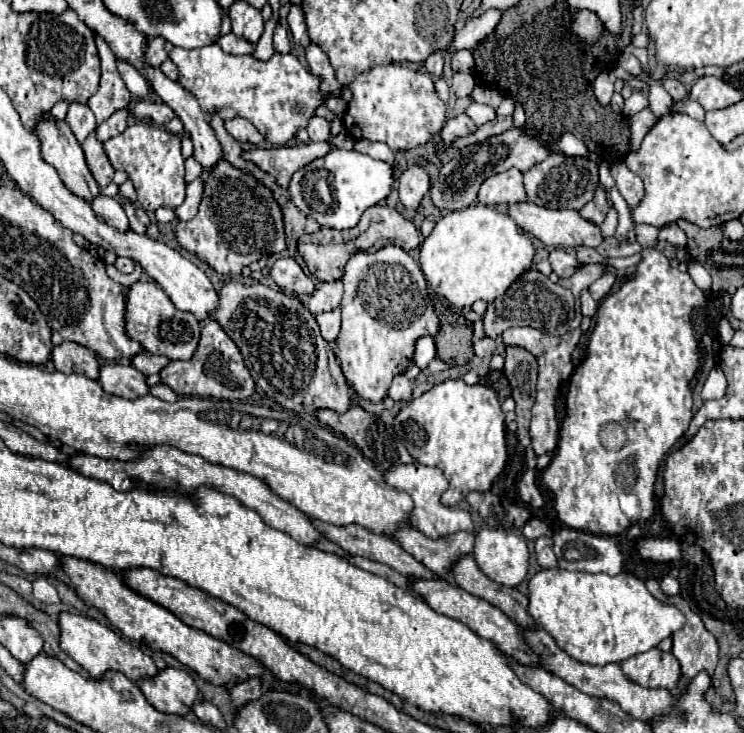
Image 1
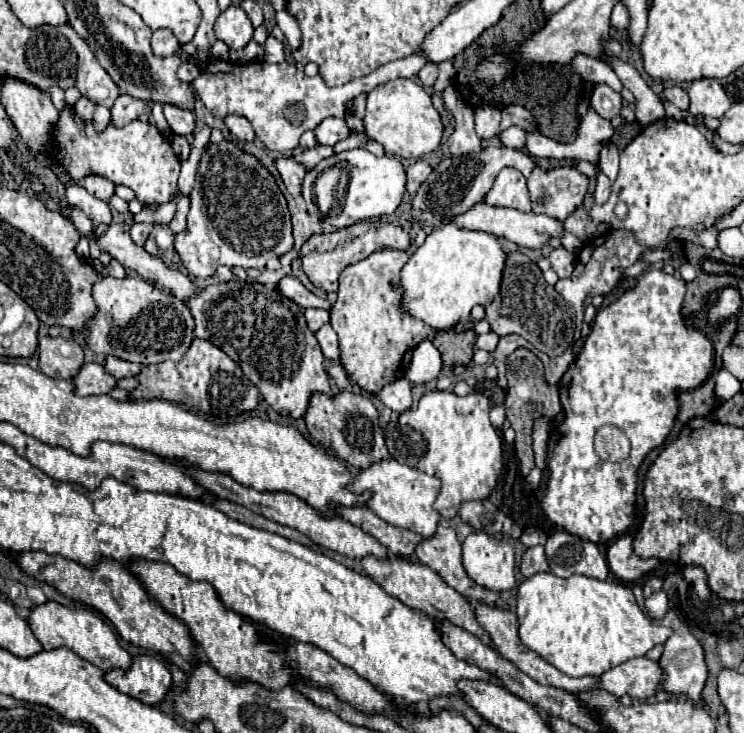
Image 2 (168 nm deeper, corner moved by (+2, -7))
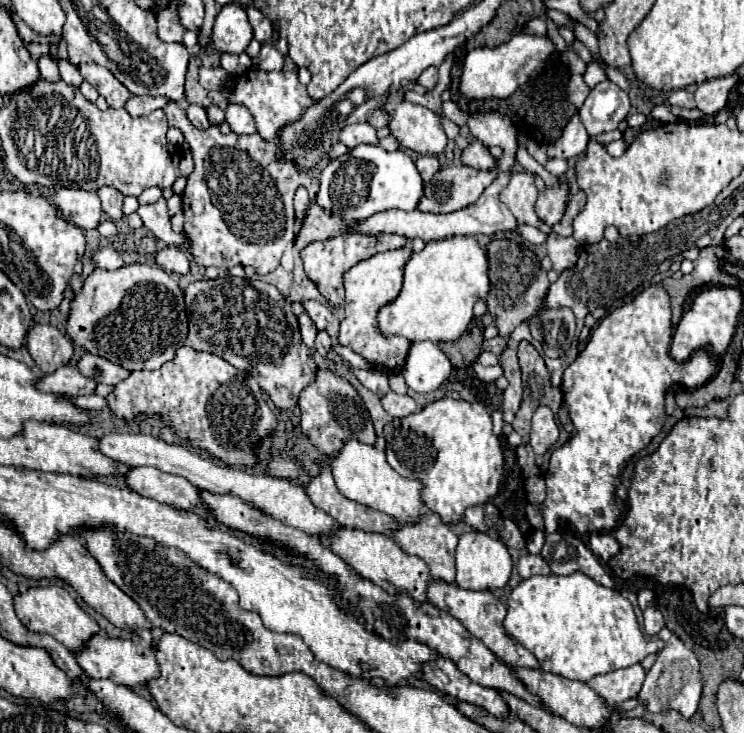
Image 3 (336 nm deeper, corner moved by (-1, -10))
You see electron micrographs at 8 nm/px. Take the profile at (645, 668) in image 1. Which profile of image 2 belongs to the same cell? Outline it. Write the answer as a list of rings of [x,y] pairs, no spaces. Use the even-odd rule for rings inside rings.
[[[647,657],[629,659],[599,677],[599,687],[615,697],[629,695],[635,701],[653,697],[663,683],[663,669],[657,661]]]

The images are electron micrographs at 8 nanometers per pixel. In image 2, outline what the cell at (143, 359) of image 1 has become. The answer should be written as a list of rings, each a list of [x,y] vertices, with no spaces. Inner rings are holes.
[[[107,357],[107,363],[105,363],[105,369],[115,375],[117,379],[125,379],[125,377],[137,377],[143,369],[141,363],[131,363],[131,361],[125,361],[125,359],[119,359],[119,357]]]

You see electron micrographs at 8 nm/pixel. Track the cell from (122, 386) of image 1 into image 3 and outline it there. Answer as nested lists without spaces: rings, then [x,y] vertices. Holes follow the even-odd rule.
[[[64,366],[58,368],[52,374],[44,374],[36,388],[40,392],[52,392],[52,394],[70,394],[70,396],[82,396],[82,394],[94,394],[96,382],[82,376],[76,366]]]

